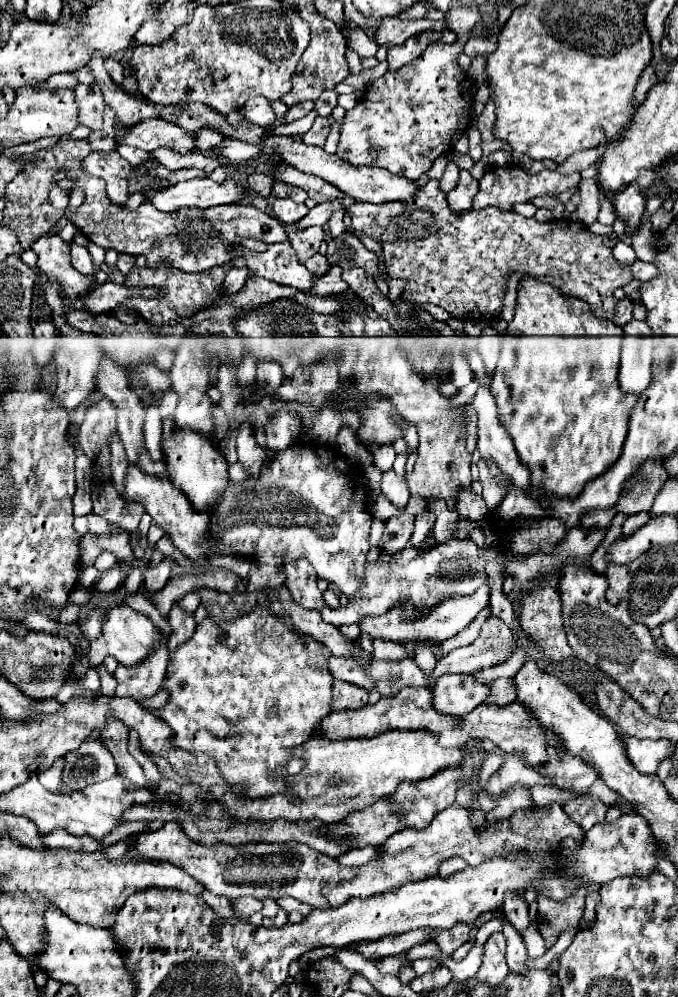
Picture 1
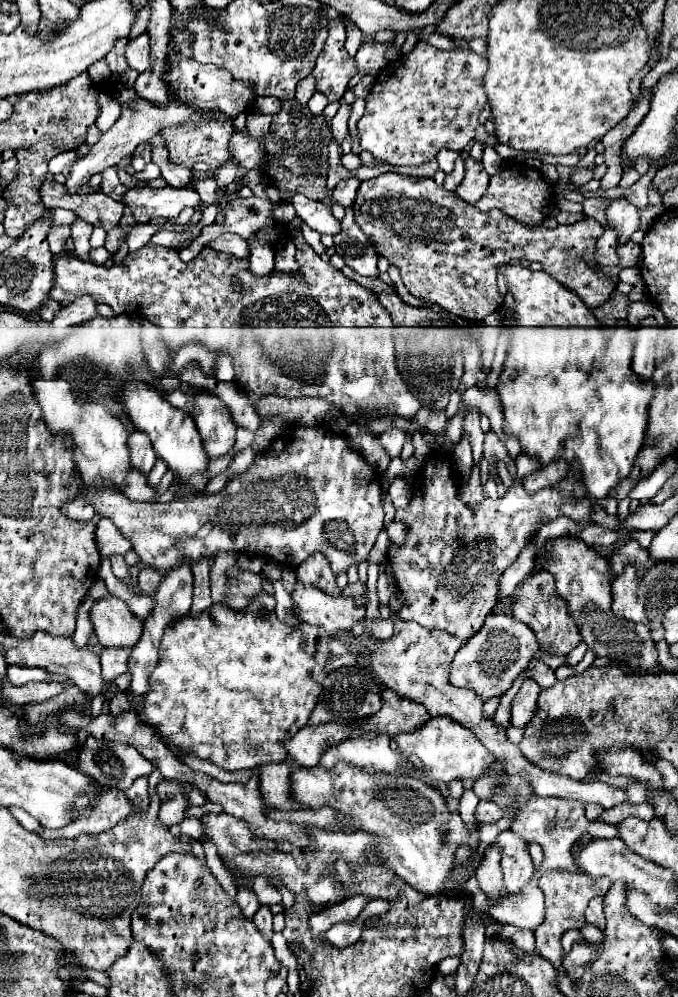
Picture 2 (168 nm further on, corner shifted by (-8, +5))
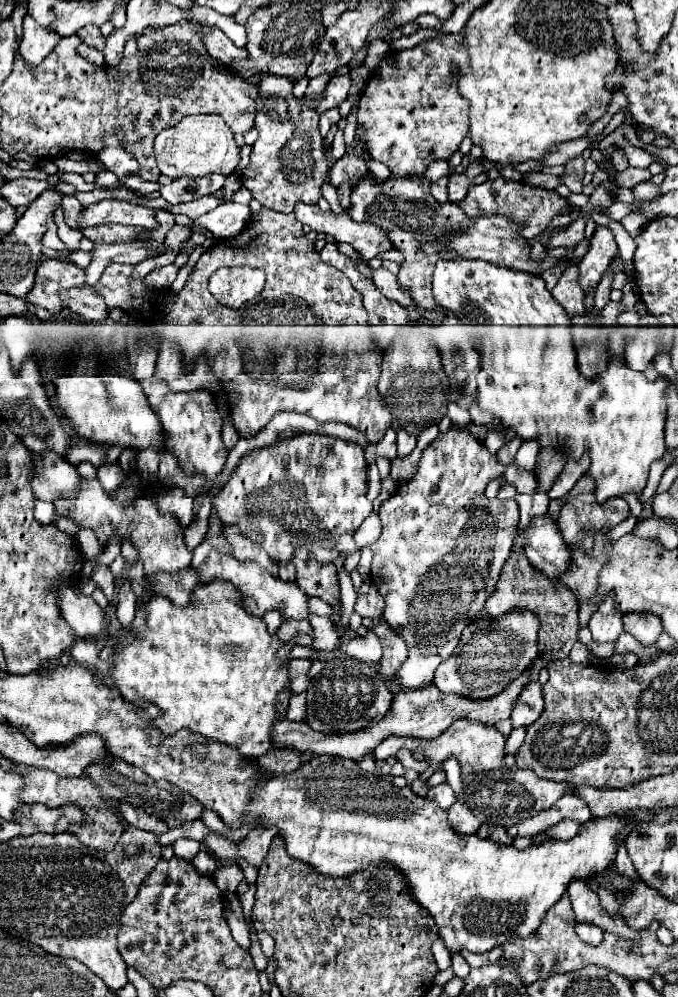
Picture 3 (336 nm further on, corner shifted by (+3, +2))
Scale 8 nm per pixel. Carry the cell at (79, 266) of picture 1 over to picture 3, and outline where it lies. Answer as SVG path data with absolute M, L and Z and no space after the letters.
M65 195L65 201L61 203L61 207L63 207L63 211L65 211L65 223L71 227L71 229L75 229L79 223L79 215L81 215L81 203L77 201L77 197L75 195Z

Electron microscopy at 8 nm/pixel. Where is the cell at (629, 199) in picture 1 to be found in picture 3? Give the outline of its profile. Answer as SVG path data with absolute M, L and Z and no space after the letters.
M597 225L595 233L589 241L589 251L579 263L579 283L583 291L589 287L597 287L603 271L617 255L617 243L613 237L613 231L605 225Z

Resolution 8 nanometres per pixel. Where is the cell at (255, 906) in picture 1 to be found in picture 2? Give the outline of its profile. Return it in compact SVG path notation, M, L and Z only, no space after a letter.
M260 906L260 932L264 938L272 938L272 912L268 906Z

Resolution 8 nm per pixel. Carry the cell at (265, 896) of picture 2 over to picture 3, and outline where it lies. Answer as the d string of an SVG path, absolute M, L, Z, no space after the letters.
M219 865L217 871L215 871L215 881L217 881L217 887L223 891L223 893L235 893L237 885L245 879L243 871L239 865Z

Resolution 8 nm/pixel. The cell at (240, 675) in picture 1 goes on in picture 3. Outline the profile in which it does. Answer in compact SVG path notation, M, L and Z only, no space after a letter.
M217 579L211 581L211 583L207 583L207 585L197 587L195 593L193 593L193 603L191 603L189 607L177 607L177 605L173 605L167 597L155 595L155 597L149 601L149 605L147 605L145 609L137 609L135 621L129 625L129 629L123 629L123 633L119 635L119 645L117 645L115 665L113 665L113 679L115 679L115 685L119 687L119 691L121 691L121 695L123 695L125 701L133 703L135 707L139 707L139 705L143 705L143 703L153 703L153 705L159 707L159 717L153 721L153 725L157 725L165 735L173 735L173 733L177 733L179 729L189 729L189 731L193 731L193 733L203 735L203 737L209 739L209 741L219 741L219 743L223 743L223 745L237 747L237 749L241 751L241 755L245 755L245 757L255 757L255 759L257 759L257 757L261 757L267 749L273 747L273 733L271 733L271 731L273 731L273 725L279 721L277 709L275 709L277 697L279 697L279 693L281 693L283 689L289 691L291 679L289 679L289 661L283 661L283 663L281 663L281 661L275 657L275 653L277 653L285 643L279 639L277 633L271 635L271 633L267 631L263 619L249 615L249 613L245 611L245 607L241 605L241 601L243 601L243 595L241 595L241 591L239 591L235 585L231 585L231 583L227 583L227 581L217 581Z

